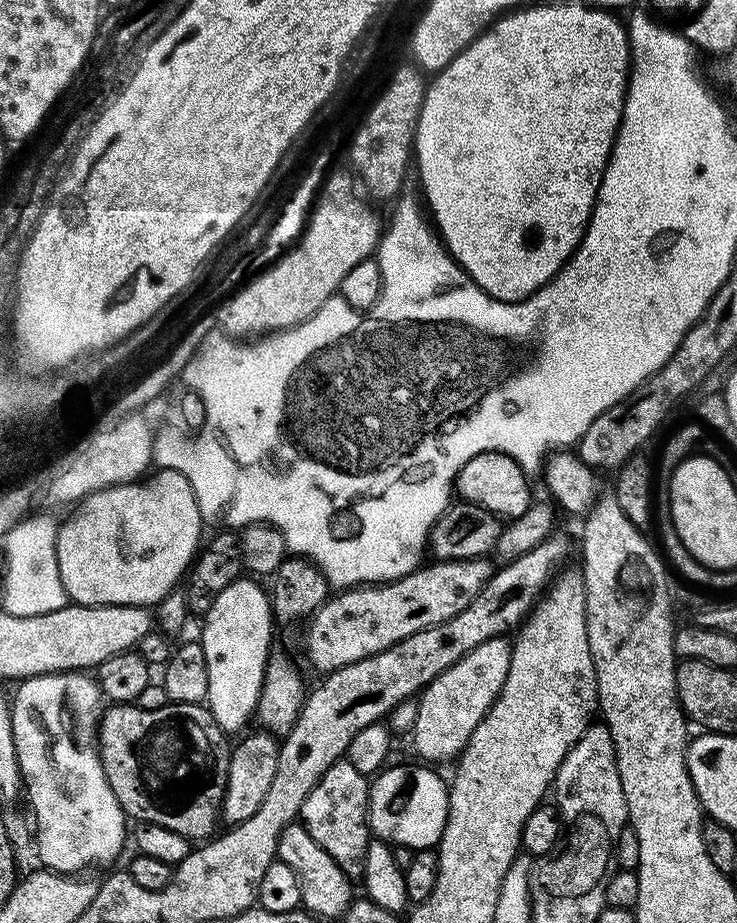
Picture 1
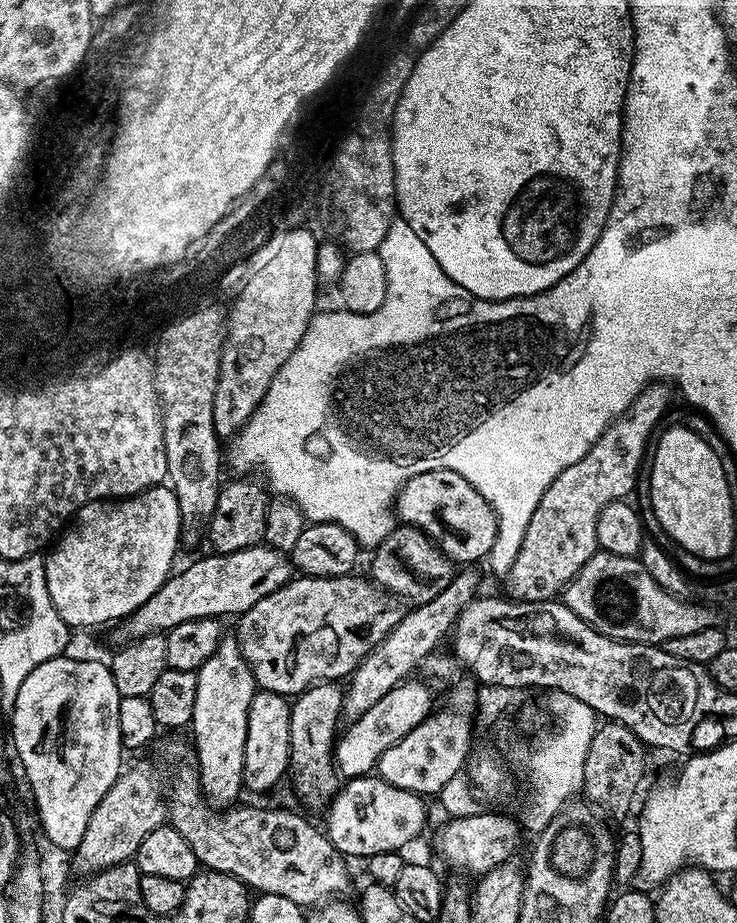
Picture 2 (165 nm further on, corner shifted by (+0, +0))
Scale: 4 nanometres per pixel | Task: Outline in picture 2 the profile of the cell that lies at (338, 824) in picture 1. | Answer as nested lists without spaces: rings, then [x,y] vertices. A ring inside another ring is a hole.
[[[321,682],[301,692],[290,704],[290,781],[296,796],[308,808],[323,809],[342,787],[336,773],[334,745],[337,743],[336,719],[339,721],[344,707],[344,688],[336,682]],[[333,743],[333,744],[332,744]],[[333,750],[333,758],[332,758]],[[333,760],[333,761],[332,761]]]

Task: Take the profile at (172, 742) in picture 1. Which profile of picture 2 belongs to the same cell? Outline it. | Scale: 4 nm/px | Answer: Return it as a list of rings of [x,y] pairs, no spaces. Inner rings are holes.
[[[191,743],[180,744],[173,754],[176,763],[176,784],[166,788],[166,820],[194,850],[197,865],[209,872],[221,872],[238,878],[256,894],[278,894],[290,898],[290,902],[301,906],[319,906],[333,898],[343,897],[351,886],[348,877],[349,861],[330,842],[327,832],[316,828],[304,816],[288,808],[240,808],[229,806],[217,810],[204,799],[200,791],[200,769],[196,766],[196,749]]]

